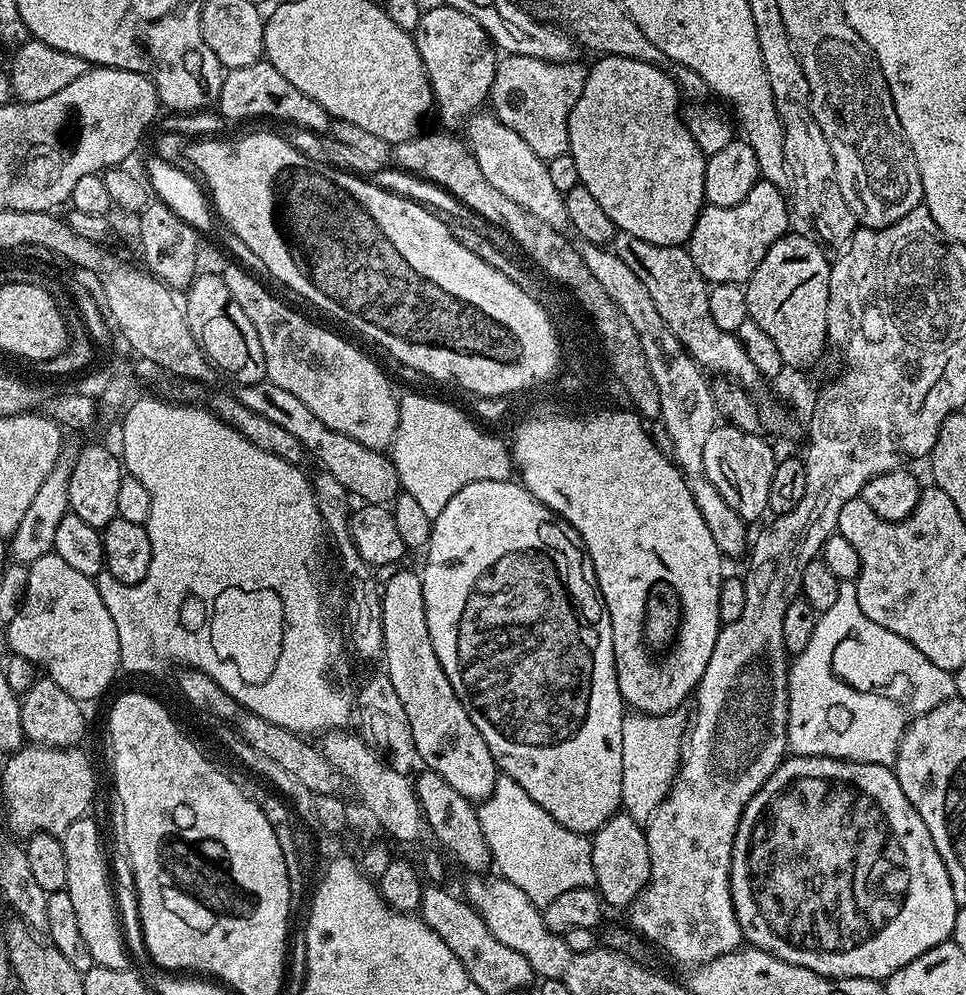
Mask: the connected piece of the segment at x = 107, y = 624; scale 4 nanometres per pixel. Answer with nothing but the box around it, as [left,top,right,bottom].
[6,554,121,702]

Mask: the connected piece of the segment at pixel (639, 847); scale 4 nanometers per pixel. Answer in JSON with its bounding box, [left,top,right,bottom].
[591,810,650,909]

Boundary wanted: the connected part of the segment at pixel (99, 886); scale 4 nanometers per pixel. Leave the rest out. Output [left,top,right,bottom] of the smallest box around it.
[62,814,130,970]

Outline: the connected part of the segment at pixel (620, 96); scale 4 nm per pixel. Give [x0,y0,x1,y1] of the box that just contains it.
[568,55,706,246]

